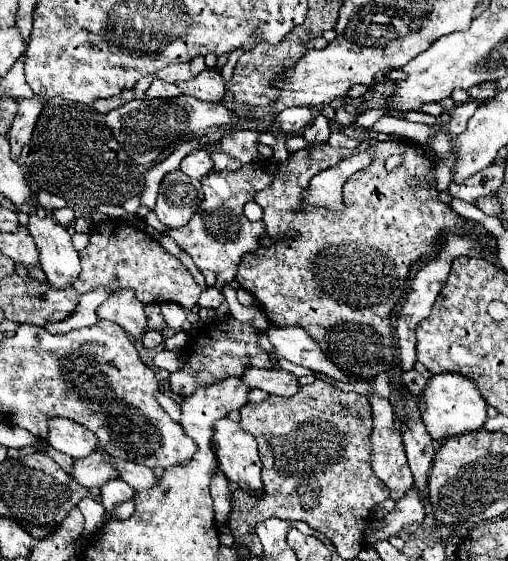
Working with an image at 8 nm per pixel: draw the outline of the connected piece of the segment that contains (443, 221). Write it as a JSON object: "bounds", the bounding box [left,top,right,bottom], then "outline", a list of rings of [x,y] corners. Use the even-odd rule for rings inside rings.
{"bounds":[238,139,476,375],"outline":[[[372,139],[364,141],[358,149],[338,149],[330,147],[328,143],[308,145],[306,149],[300,149],[284,163],[278,163],[272,185],[256,195],[256,203],[260,203],[264,209],[262,219],[266,223],[266,233],[272,237],[272,245],[260,247],[254,255],[250,253],[242,259],[238,265],[238,283],[254,295],[274,325],[298,325],[306,329],[326,351],[328,359],[332,359],[344,371],[352,371],[356,375],[380,375],[384,371],[392,371],[396,347],[388,319],[392,319],[396,303],[400,303],[402,295],[406,293],[408,267],[414,261],[422,261],[424,255],[436,251],[440,237],[448,235],[450,231],[462,229],[466,233],[472,233],[476,229],[476,223],[460,217],[452,211],[450,205],[438,199],[438,191],[430,179],[434,179],[432,163],[424,151],[412,143],[380,143]],[[354,151],[372,151],[374,161],[344,183],[346,211],[294,211],[294,207],[302,205],[302,191],[308,187],[310,179],[326,167],[332,167],[340,159],[352,155]],[[392,155],[398,155],[402,163],[388,171],[386,159]],[[412,179],[418,181],[416,187],[410,185]],[[400,263],[402,273],[394,273]]]}

